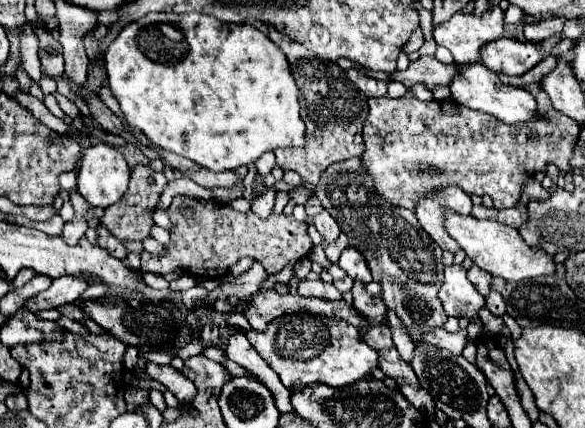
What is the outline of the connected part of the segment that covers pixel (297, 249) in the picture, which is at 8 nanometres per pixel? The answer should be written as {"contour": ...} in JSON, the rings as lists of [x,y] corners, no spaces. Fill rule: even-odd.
{"contour":[[[186,195],[174,197],[172,205],[164,211],[172,221],[170,241],[164,245],[164,255],[142,253],[140,275],[154,273],[164,277],[170,271],[182,269],[202,279],[222,279],[228,269],[246,255],[252,255],[258,263],[262,263],[266,273],[274,275],[280,273],[286,265],[294,265],[296,261],[308,257],[312,249],[312,239],[306,231],[308,225],[298,223],[292,215],[272,213],[266,219],[260,219],[254,211],[240,213],[226,203],[218,203],[214,199],[188,199]],[[180,205],[192,205],[192,209],[196,209],[196,217],[192,217],[192,221],[184,221],[184,217],[178,213]]]}

